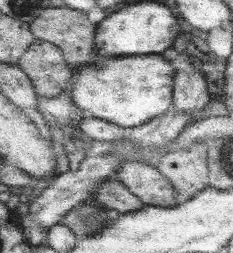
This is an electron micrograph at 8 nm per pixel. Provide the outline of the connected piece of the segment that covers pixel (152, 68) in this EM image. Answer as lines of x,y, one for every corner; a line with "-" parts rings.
134,55
122,59
94,61
92,65
78,67
72,77
72,101
84,115
78,125
84,141
112,143
126,137
126,131
132,127
148,125
148,121
164,117
164,113
172,107
172,83
176,73
170,65
170,59
162,59
158,55

